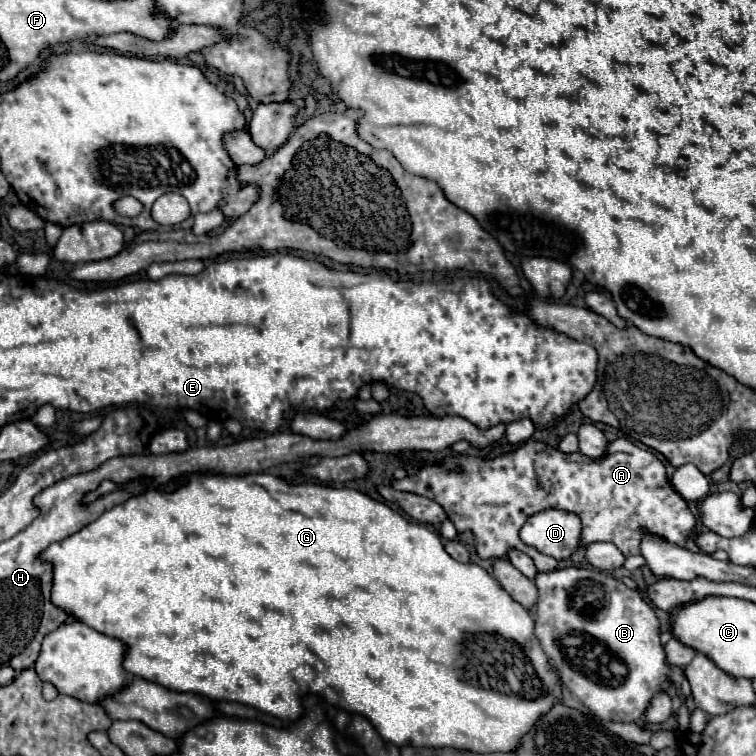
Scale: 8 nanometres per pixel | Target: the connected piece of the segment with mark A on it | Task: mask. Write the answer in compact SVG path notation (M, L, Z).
M526 441L514 451L492 459L448 455L424 465L414 475L396 479L392 487L440 503L458 533L474 533L474 547L480 559L506 557L506 551L516 547L534 559L538 571L552 571L554 559L528 547L520 539L520 529L528 517L544 509L576 513L584 523L584 539L588 543L610 541L626 557L640 555L640 541L646 533L686 547L696 527L696 517L670 485L664 463L654 453L638 447L634 447L634 453L610 453L596 461L570 461L570 457L546 443Z

